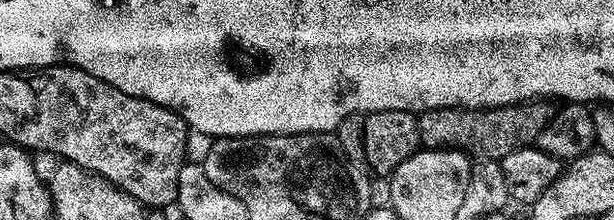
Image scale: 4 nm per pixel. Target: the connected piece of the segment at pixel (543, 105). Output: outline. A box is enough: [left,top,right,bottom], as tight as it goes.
[418,99,553,162]

